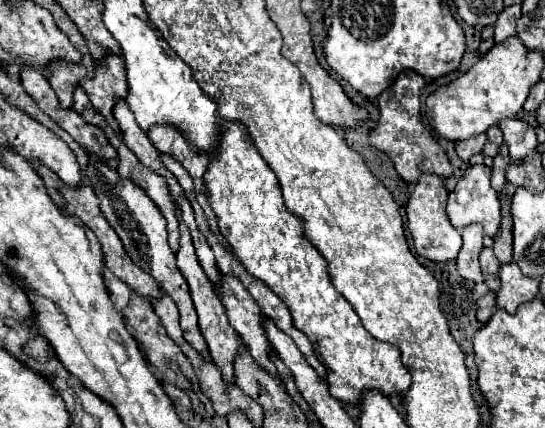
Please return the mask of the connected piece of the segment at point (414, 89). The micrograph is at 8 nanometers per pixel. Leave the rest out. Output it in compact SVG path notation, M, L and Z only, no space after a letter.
M402 71L394 81L394 85L388 87L378 97L380 119L378 125L370 131L370 143L392 159L398 175L408 183L416 183L422 173L436 173L444 179L452 175L452 165L446 157L446 151L436 143L432 133L422 125L420 119L422 87L424 87L424 77L420 73Z

